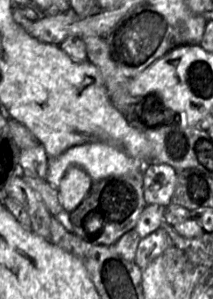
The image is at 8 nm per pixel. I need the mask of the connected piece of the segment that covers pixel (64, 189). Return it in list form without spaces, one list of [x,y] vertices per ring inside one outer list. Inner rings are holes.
[[[70,166],[58,187],[64,210],[68,213],[74,211],[87,196],[91,186],[91,178],[81,167]]]

